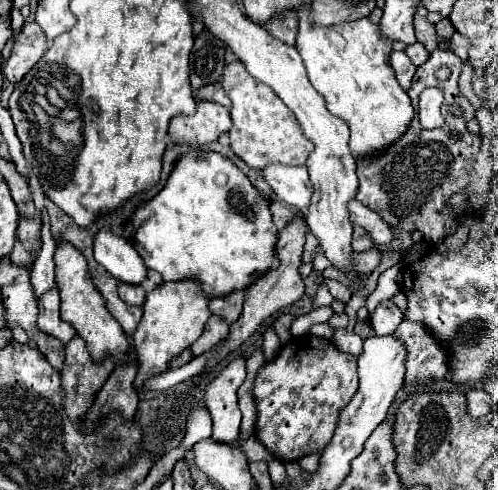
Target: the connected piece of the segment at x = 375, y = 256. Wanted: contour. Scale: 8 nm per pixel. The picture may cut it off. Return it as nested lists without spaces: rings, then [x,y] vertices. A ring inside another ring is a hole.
[[[374,248],[366,252],[354,253],[352,260],[356,264],[356,270],[361,274],[372,272],[379,264],[383,251]]]

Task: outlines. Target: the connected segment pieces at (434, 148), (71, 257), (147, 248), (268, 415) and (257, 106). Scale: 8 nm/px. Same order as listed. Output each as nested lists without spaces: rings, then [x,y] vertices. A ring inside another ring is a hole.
[[[434,50],[430,54],[430,58],[416,70],[412,88],[408,90],[415,111],[408,130],[382,152],[364,156],[358,160],[360,186],[358,186],[356,200],[360,200],[362,204],[366,204],[374,212],[378,212],[386,220],[386,224],[390,224],[390,228],[408,230],[408,232],[420,230],[424,234],[424,240],[430,244],[438,244],[448,234],[454,232],[456,216],[446,214],[444,206],[446,206],[446,200],[454,192],[460,192],[462,188],[468,186],[470,178],[468,178],[466,170],[480,152],[480,136],[470,134],[466,128],[466,122],[474,118],[476,110],[472,108],[470,100],[460,92],[460,86],[458,86],[460,72],[462,72],[462,60],[458,56],[454,56],[448,50]],[[440,66],[450,68],[452,74],[448,80],[436,78],[436,70]],[[428,86],[444,88],[444,97],[448,100],[445,100],[442,105],[442,113],[449,113],[448,106],[456,104],[462,108],[462,116],[447,114],[445,116],[446,124],[442,128],[424,130],[417,120],[416,100],[418,100],[420,92]],[[452,132],[456,132],[460,139],[454,140]]]
[[[56,240],[56,242],[58,242],[58,250],[54,260],[56,260],[56,284],[60,288],[60,298],[62,298],[62,304],[60,304],[62,320],[70,322],[76,328],[76,334],[80,334],[86,340],[94,360],[102,360],[106,354],[114,356],[114,364],[118,364],[118,360],[126,360],[130,350],[128,338],[122,332],[122,326],[108,312],[100,292],[94,288],[88,276],[88,266],[84,256],[72,244],[66,244],[62,240]]]
[[[192,150],[186,156],[178,158],[164,188],[148,202],[136,206],[132,220],[138,222],[136,224],[138,228],[134,232],[134,244],[114,234],[108,226],[100,228],[100,232],[94,236],[96,262],[102,264],[120,282],[142,284],[142,280],[146,278],[146,270],[152,268],[158,270],[164,280],[182,280],[194,276],[202,280],[202,288],[208,296],[224,296],[234,290],[248,288],[268,268],[278,266],[276,250],[274,250],[278,230],[272,222],[268,200],[262,196],[262,206],[260,206],[260,192],[252,186],[248,176],[230,158],[218,152]]]
[[[312,334],[288,340],[274,360],[268,360],[264,366],[260,366],[254,380],[252,394],[258,412],[256,438],[282,462],[300,460],[310,452],[322,450],[330,442],[330,436],[334,436],[342,408],[346,408],[346,404],[358,392],[360,378],[356,372],[356,360],[356,356],[346,356],[344,352],[338,352],[330,342],[320,340]]]
[[[236,60],[226,64],[222,86],[232,100],[232,128],[230,128],[230,146],[250,168],[266,168],[270,164],[284,164],[284,166],[304,166],[312,144],[302,136],[302,130],[298,128],[298,120],[294,120],[294,114],[282,104],[282,100],[276,96],[276,92],[254,80],[246,72],[246,66]]]

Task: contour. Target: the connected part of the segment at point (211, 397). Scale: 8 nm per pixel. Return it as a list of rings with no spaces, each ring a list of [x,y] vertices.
[[[234,358],[204,390],[204,404],[214,420],[212,438],[224,444],[238,444],[242,412],[236,390],[246,380],[246,358]]]

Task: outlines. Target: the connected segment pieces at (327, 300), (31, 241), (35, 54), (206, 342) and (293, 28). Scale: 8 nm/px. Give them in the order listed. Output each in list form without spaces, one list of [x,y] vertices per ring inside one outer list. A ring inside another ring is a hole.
[[[322,282],[320,284],[320,288],[318,288],[318,292],[316,292],[316,298],[314,298],[314,306],[330,306],[332,304],[332,294],[328,292],[328,288],[326,288],[326,284]]]
[[[34,216],[30,220],[22,218],[18,224],[18,236],[24,242],[26,250],[38,252],[40,250],[40,216]]]
[[[26,22],[22,32],[16,36],[16,44],[12,50],[12,56],[4,62],[2,72],[10,82],[18,82],[26,76],[28,70],[34,68],[34,64],[46,54],[48,40],[42,28],[34,22]]]
[[[210,316],[206,328],[204,328],[204,334],[192,344],[192,354],[198,356],[206,350],[210,350],[212,346],[216,346],[220,340],[224,340],[230,332],[230,326],[220,318],[220,316]]]
[[[286,10],[282,16],[272,16],[268,22],[264,22],[262,26],[266,26],[266,30],[280,38],[286,44],[294,44],[296,42],[296,32],[298,32],[298,16],[294,14],[294,10]]]

